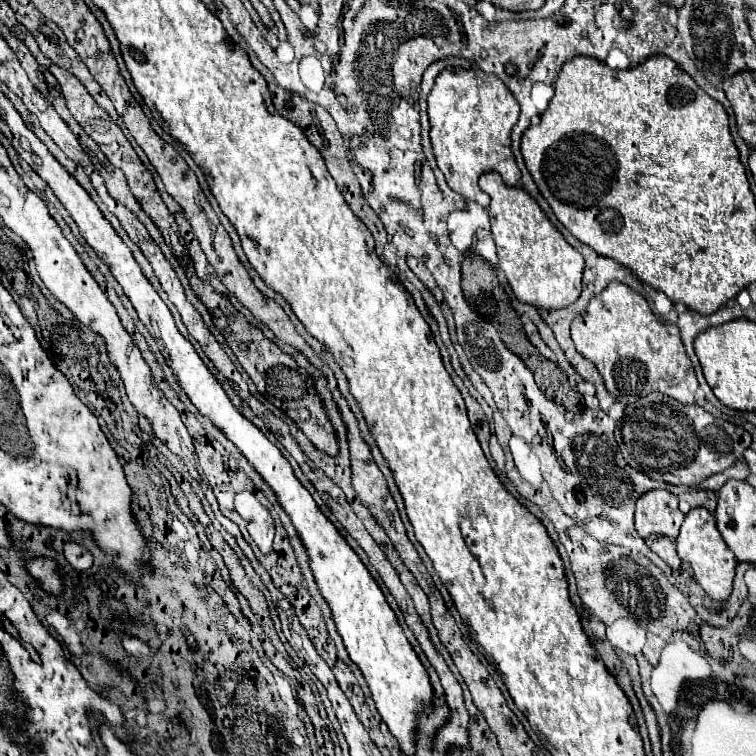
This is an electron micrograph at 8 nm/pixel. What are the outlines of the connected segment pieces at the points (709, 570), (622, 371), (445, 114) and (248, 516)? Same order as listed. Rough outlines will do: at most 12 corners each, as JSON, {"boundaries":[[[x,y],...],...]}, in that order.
{"boundaries":[[[692,509],[676,545],[714,601],[732,591],[738,561],[714,515]],[[620,281],[572,323],[626,405],[698,389],[678,327]],[[440,71],[430,141],[452,191],[486,209],[482,173],[520,181],[518,101],[498,77]],[[250,491],[236,495],[236,511],[262,553],[272,551],[274,521]]]}

